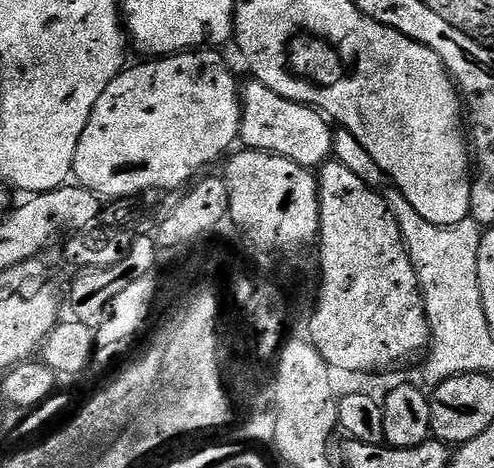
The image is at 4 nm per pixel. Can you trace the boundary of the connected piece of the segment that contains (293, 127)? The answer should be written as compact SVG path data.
M250 79L249 85L244 85L241 98L241 130L240 141L244 147L250 151L270 152L273 155L287 158L289 161L302 165L304 168L317 168L330 157L332 153L332 129L326 117L317 109L310 108L309 105L293 103L275 94L267 86L260 84L258 80Z

